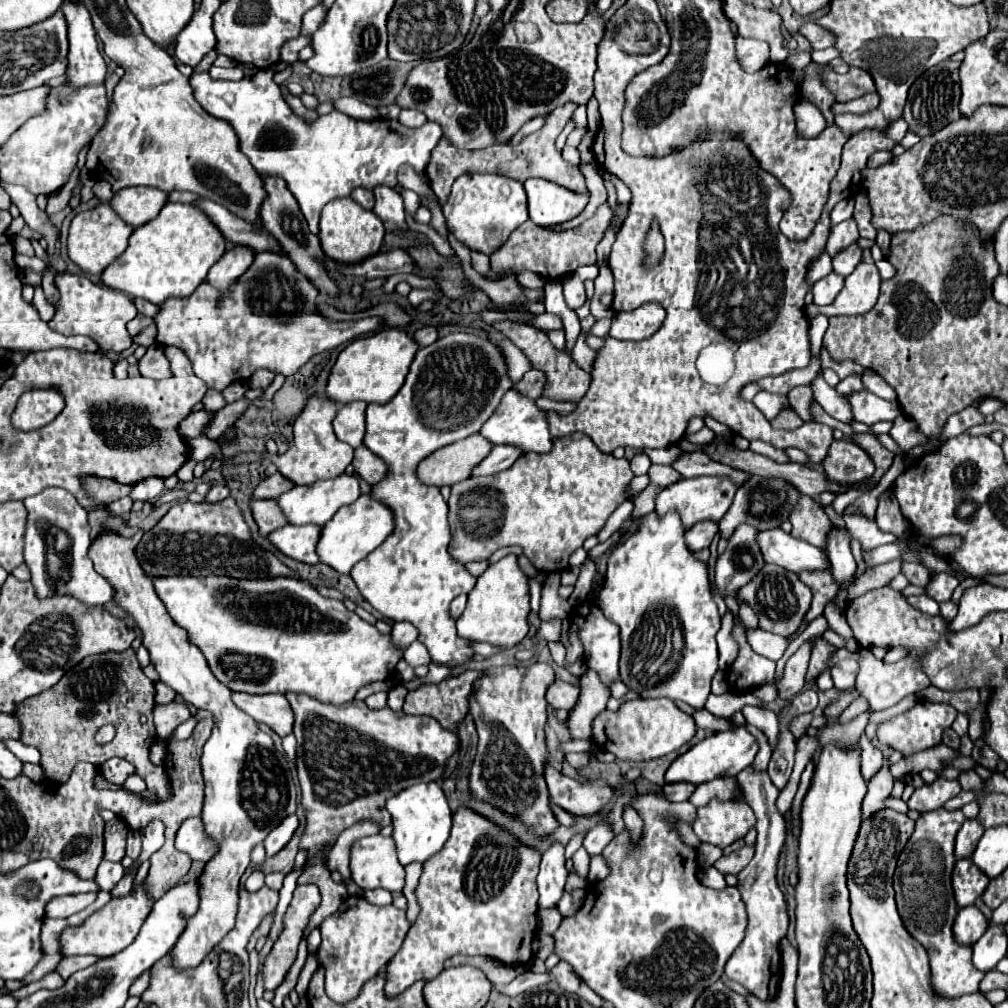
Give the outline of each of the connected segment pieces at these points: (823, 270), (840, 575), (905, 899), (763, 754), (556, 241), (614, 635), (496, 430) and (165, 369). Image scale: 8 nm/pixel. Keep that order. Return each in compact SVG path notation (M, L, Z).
M823 254L823 258L819 258L819 262L811 264L811 274L809 274L809 282L815 284L817 280L825 278L831 272L831 258L827 258L827 254Z
M839 528L831 530L829 540L827 540L827 550L829 550L829 560L831 560L831 568L833 568L833 576L837 584L841 584L843 578L849 578L857 570L849 544L851 544L849 532L839 530Z
M933 810L921 814L915 822L915 830L907 840L893 876L895 900L899 914L907 932L917 938L931 960L931 982L937 994L947 998L957 998L963 994L973 994L979 990L979 982L985 972L977 970L971 962L971 946L961 946L953 938L953 920L957 916L957 902L953 896L951 874L955 866L955 834L965 822L963 812L959 810Z
M751 726L751 732L755 734L755 738L757 738L759 746L761 746L751 766L753 766L753 770L757 770L757 772L765 772L765 770L767 770L767 764L769 764L769 756L771 756L771 750L769 750L769 746L767 746L767 740L763 738L763 734L761 734L761 732L757 732L753 726Z
M603 204L597 210L595 218L591 218L591 222L585 222L583 226L579 226L579 230L567 230L565 234L549 231L527 220L509 236L509 240L497 252L493 252L489 256L491 258L491 270L489 270L487 278L499 280L499 278L503 278L505 272L517 274L521 270L531 270L545 280L561 280L561 278L569 276L567 272L573 272L579 266L595 264L595 260L597 260L595 248L601 242L603 234L607 232L611 216L613 214L611 214L609 206Z
M583 604L573 612L573 620L583 628L579 630L581 642L589 652L589 668L595 670L603 684L611 684L619 676L619 626L609 622L595 604Z
M509 390L503 396L503 402L499 404L499 410L483 424L481 432L483 438L487 438L493 444L513 444L519 446L523 452L551 452L553 448L553 436L549 434L547 424L547 412L541 410L535 400L529 400L517 390Z
M159 344L149 346L147 354L139 360L139 372L147 378L169 378L171 366L169 360L163 354L163 348Z

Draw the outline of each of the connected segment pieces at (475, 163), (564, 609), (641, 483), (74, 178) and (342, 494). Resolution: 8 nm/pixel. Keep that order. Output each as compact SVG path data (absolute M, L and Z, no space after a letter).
M567 104L561 106L559 110L551 112L547 116L547 124L535 132L525 136L517 146L511 144L495 144L489 146L485 150L461 150L453 144L449 144L445 138L439 140L439 144L435 146L435 150L431 152L431 162L427 164L427 178L429 178L429 186L435 192L439 204L447 202L447 196L451 192L451 184L455 182L455 178L459 178L465 172L491 172L491 174L503 174L507 178L515 178L515 180L525 180L525 178L547 178L551 182L559 182L561 186L567 186L569 190L587 190L585 186L585 176L581 172L579 166L573 166L569 162L563 160L561 152L555 148L555 140L561 134L561 130L565 128L565 124L571 120L573 112L575 112L575 104Z
M549 574L547 582L541 590L541 620L563 620L571 612L571 604L557 594L559 588L559 574Z
M647 474L635 476L630 483L628 498L633 498L639 494L647 487L647 484L649 484L649 476Z
M76 166L67 184L65 184L65 186L62 186L60 190L48 197L48 204L45 211L49 216L60 212L66 206L68 206L69 201L72 197L72 190L78 184L79 174L80 170Z
M341 474L337 478L331 478L331 480L317 480L317 482L307 484L307 486L295 486L293 490L281 494L277 502L283 508L283 514L287 516L289 524L325 526L341 506L355 502L359 496L361 496L359 476L357 474Z

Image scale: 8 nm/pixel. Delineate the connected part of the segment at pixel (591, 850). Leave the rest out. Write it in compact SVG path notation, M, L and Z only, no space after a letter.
M599 822L593 830L589 830L589 834L583 840L583 848L587 850L589 856L597 856L603 852L603 848L613 840L613 832L607 830L605 822Z

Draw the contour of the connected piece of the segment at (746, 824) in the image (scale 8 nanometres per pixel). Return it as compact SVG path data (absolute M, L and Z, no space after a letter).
M739 786L735 798L723 802L719 798L711 798L707 806L699 806L693 832L701 842L725 848L735 840L745 838L755 826L755 820L755 812L747 804L745 792Z

